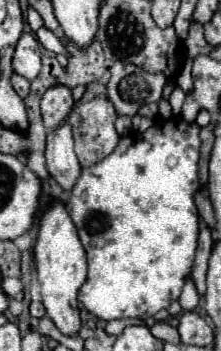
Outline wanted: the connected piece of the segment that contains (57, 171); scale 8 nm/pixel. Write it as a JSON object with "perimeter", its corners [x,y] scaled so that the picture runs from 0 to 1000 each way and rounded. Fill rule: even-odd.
{"perimeter":[[[303,350],[267,356],[240,368],[213,390],[213,419],[204,419],[204,453],[213,453],[213,487],[231,504],[285,533],[321,538],[367,493],[348,442],[330,430],[330,385],[321,362]]]}

